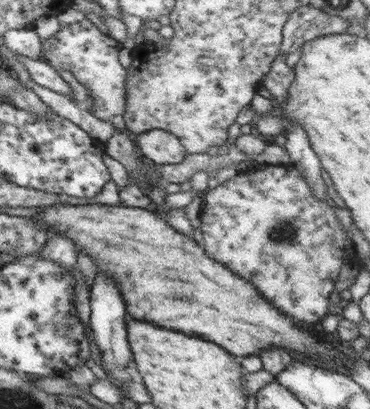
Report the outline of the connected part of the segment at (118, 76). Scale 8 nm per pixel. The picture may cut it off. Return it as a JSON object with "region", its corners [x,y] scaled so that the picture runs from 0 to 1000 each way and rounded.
{"region":[[[219,42],[211,51],[165,64],[165,73],[135,95],[116,98],[111,130],[124,154],[151,174],[181,171],[230,213],[246,220],[254,259],[246,276],[278,293],[297,293],[311,320],[343,318],[335,296],[341,271],[338,188],[343,181],[327,149],[327,110],[292,86],[278,86],[246,51]]]}

